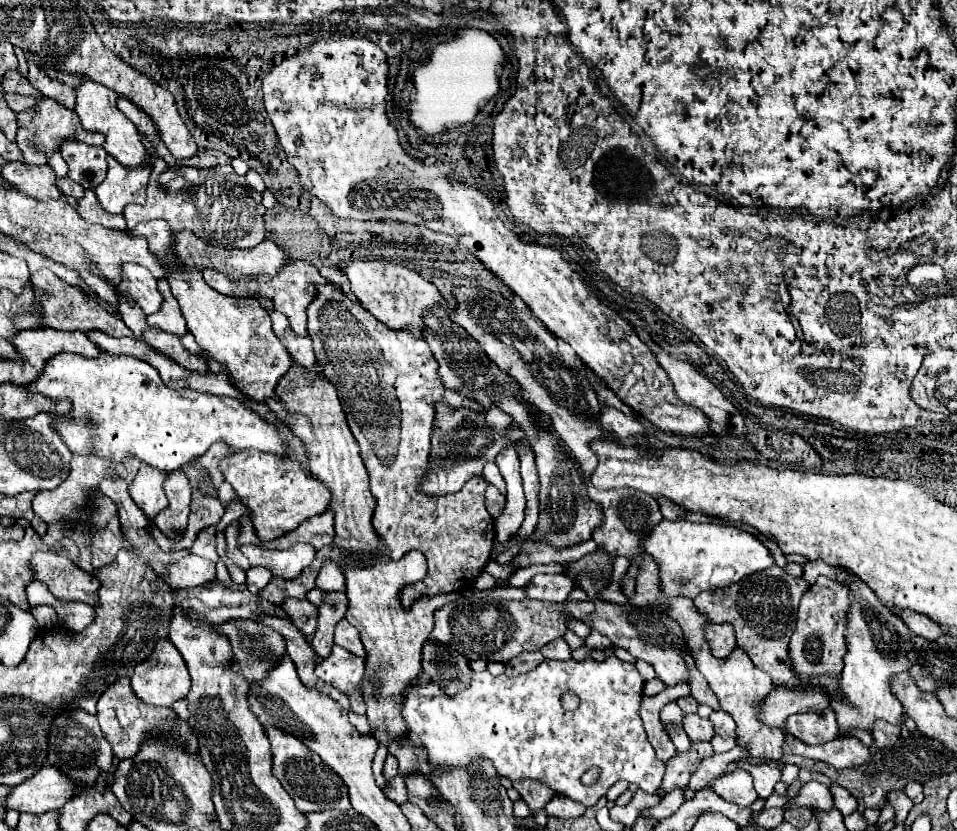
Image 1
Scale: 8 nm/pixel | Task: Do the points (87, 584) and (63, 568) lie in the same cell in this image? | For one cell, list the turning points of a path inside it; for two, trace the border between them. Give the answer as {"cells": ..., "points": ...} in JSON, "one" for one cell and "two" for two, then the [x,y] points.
{"cells":"one","points":[[73,579]]}

